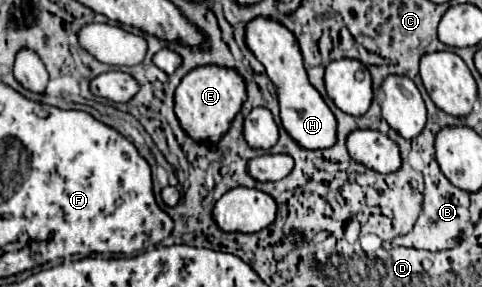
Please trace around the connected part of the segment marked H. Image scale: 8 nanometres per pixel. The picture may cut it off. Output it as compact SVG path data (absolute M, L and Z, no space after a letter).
M258 16L246 24L244 40L246 46L252 50L252 54L264 64L270 80L278 90L280 116L288 134L308 150L332 146L336 142L336 118L322 100L322 96L318 94L318 90L308 82L304 70L304 58L294 34L280 22L266 16Z

